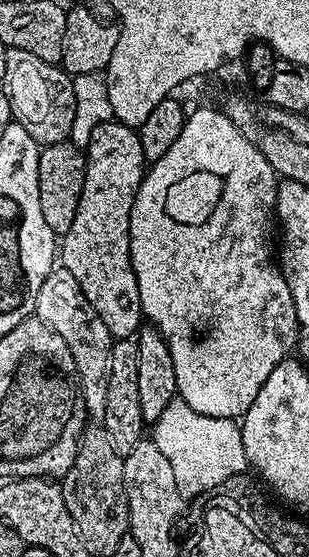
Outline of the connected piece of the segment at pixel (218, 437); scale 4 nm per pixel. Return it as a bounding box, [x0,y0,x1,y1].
[152,398,247,497]

